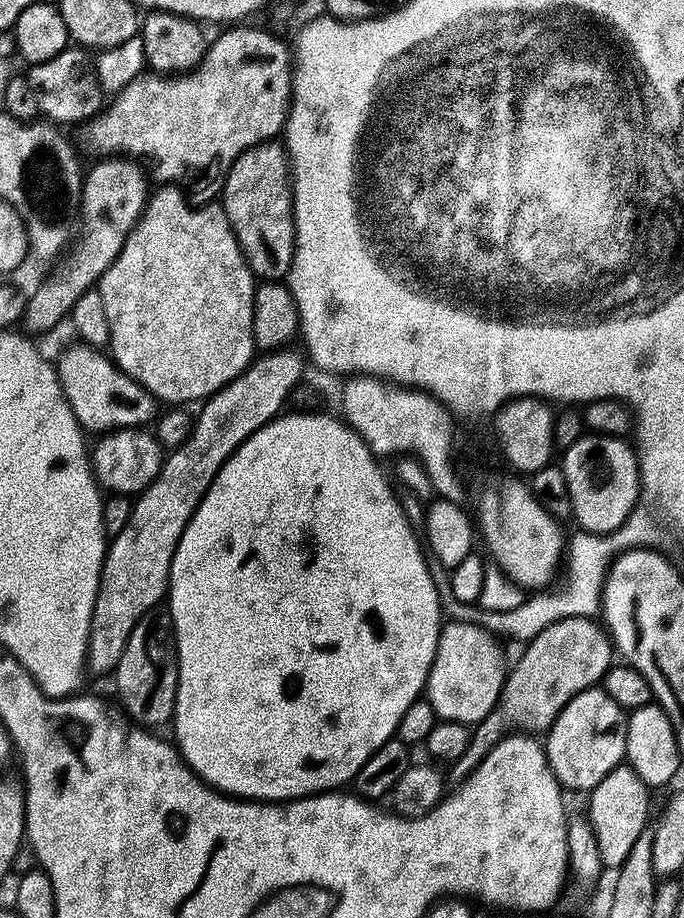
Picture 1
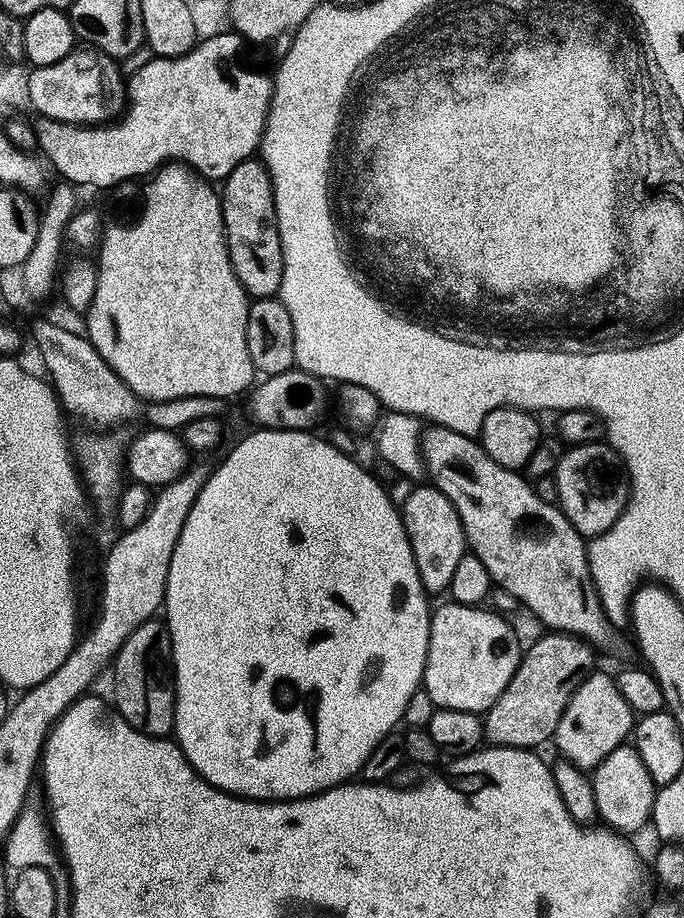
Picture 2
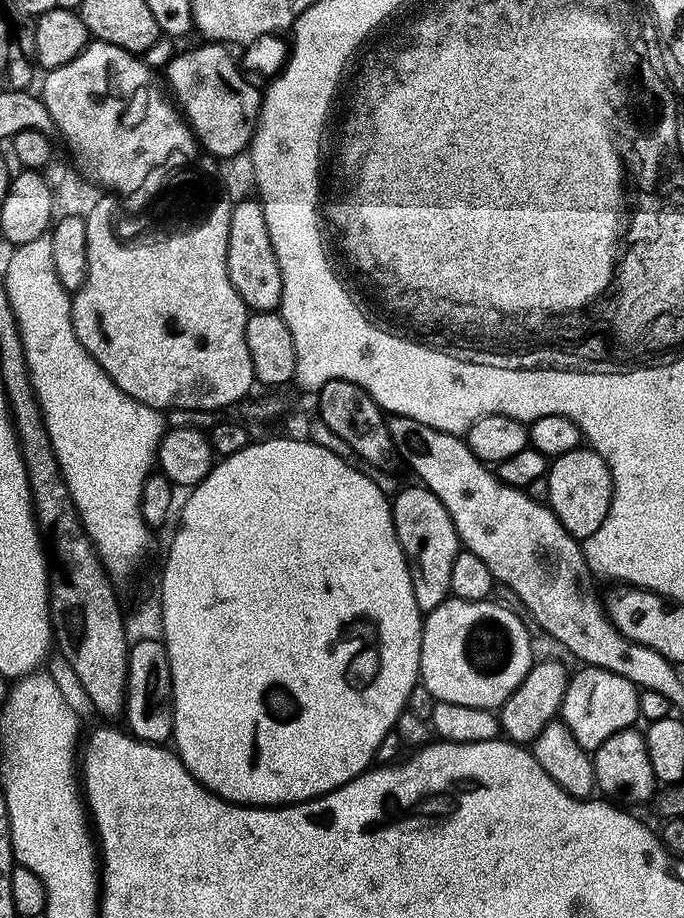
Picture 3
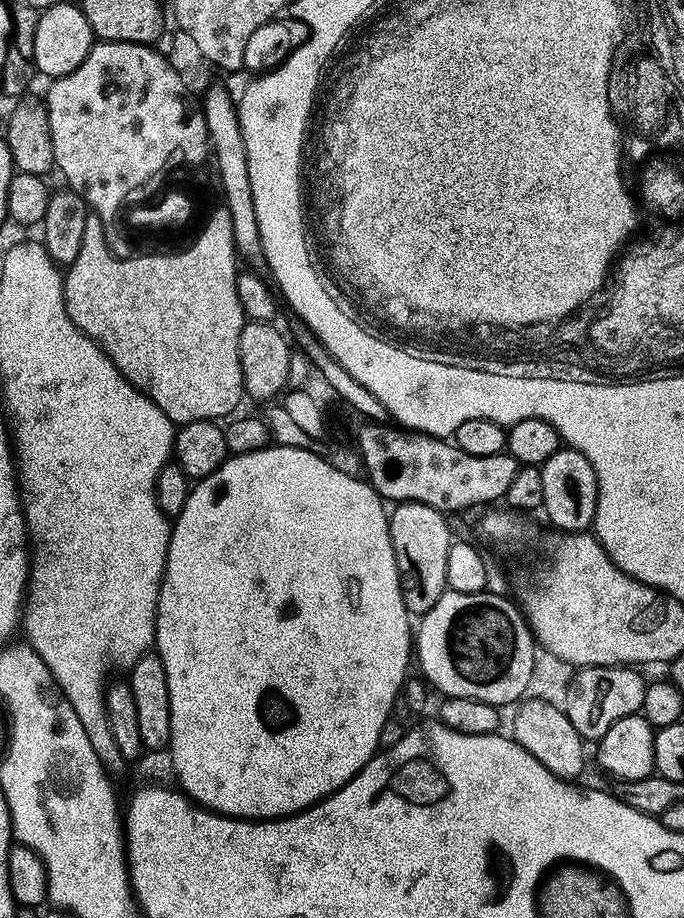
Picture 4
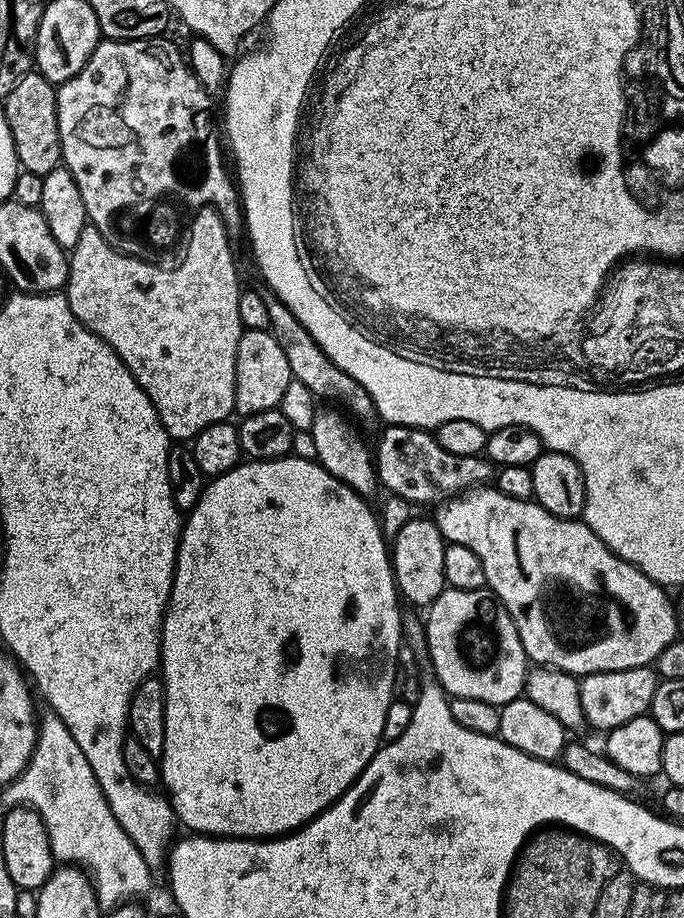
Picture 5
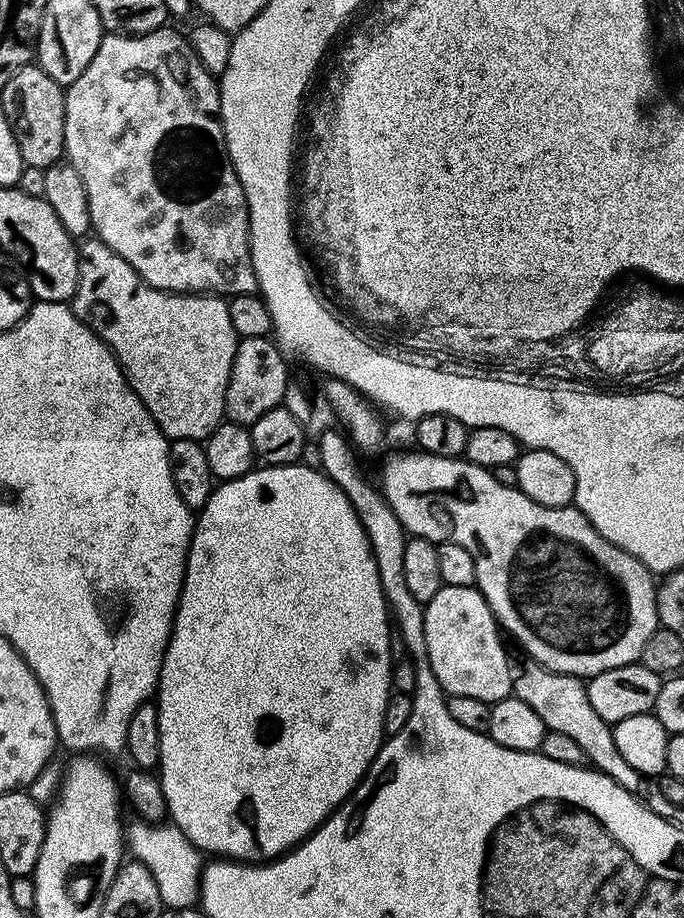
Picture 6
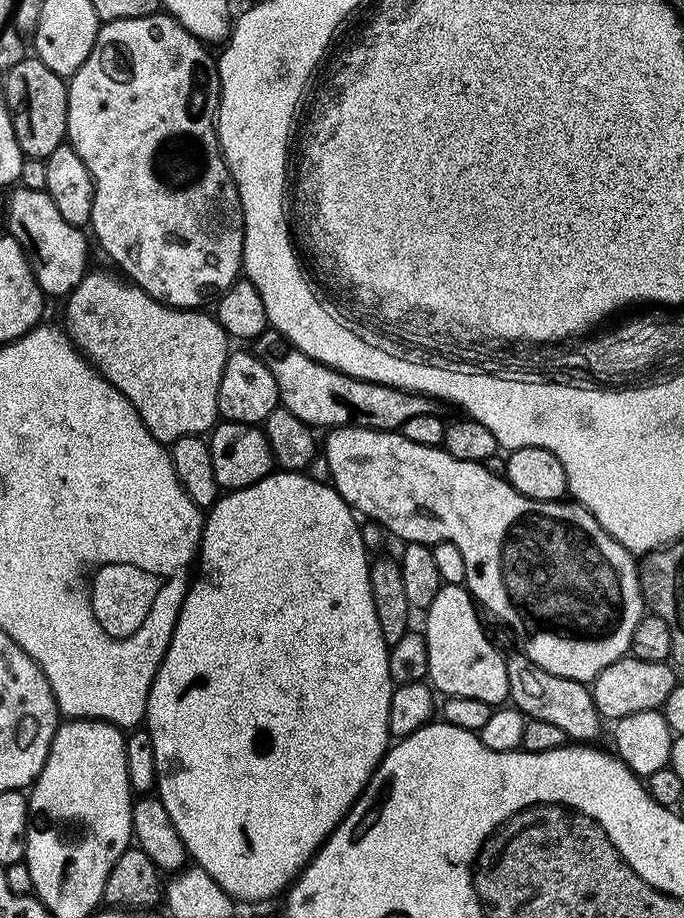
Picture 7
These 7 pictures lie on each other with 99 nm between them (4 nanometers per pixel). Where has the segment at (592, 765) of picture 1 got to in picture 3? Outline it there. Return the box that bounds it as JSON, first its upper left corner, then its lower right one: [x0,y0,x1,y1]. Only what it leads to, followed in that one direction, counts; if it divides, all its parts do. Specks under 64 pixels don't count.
[558,666,640,750]

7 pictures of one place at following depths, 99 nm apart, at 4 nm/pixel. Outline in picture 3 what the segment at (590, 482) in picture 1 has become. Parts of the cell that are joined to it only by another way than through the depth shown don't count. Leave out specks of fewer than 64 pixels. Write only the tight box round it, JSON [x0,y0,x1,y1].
[547,446,612,542]

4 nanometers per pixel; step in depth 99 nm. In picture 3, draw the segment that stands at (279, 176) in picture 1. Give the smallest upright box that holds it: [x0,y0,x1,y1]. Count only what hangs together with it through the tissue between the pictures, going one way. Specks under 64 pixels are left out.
[226,198,282,312]

